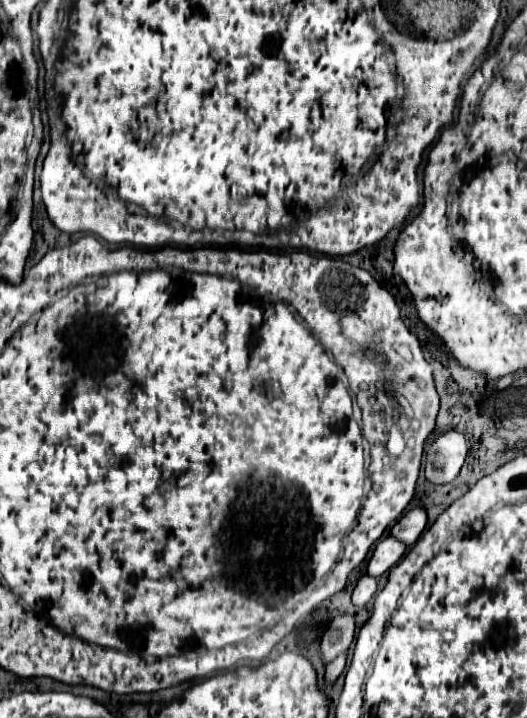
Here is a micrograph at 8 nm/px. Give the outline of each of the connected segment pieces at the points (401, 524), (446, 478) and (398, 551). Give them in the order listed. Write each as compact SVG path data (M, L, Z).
M412 508L406 514L398 518L398 522L392 528L392 534L402 540L406 546L412 546L420 534L426 528L426 510L424 508Z
M458 430L444 432L426 450L426 478L432 484L452 482L468 454L464 434Z
M388 534L374 550L370 562L368 562L368 574L380 578L384 572L388 572L406 552L406 546L394 540L392 534Z

